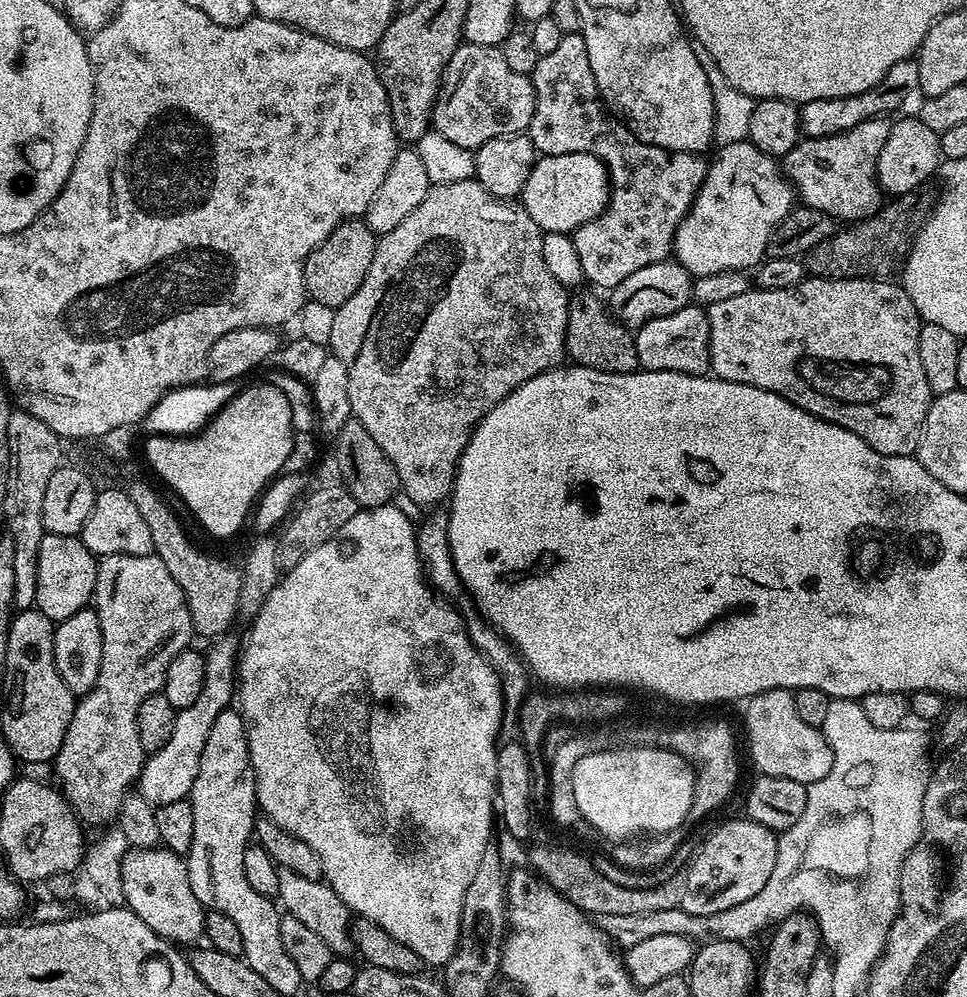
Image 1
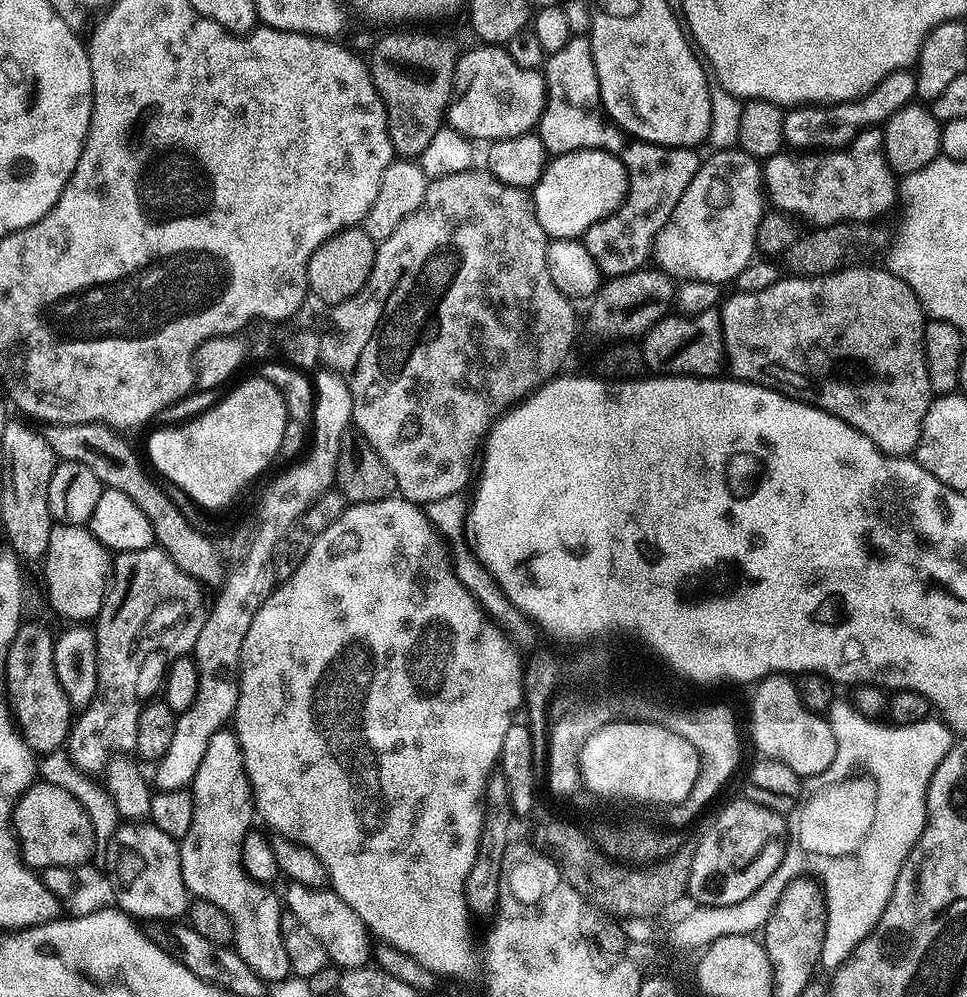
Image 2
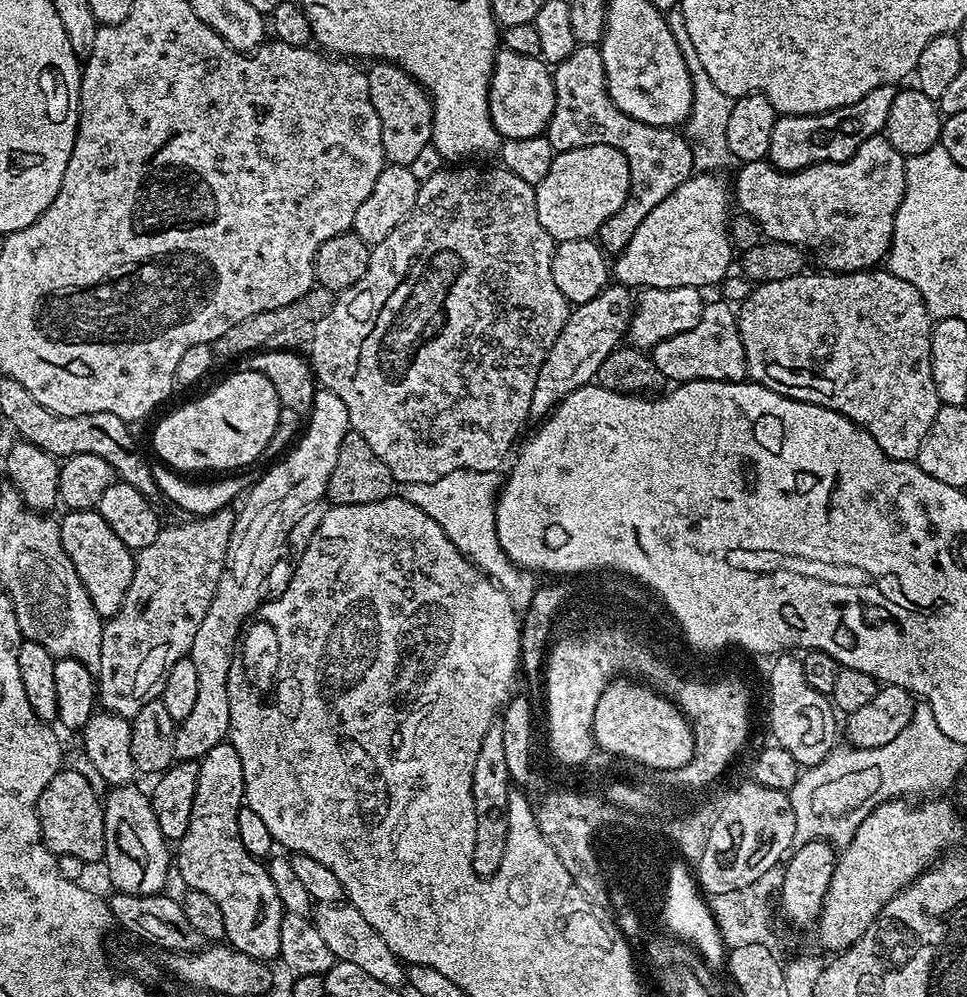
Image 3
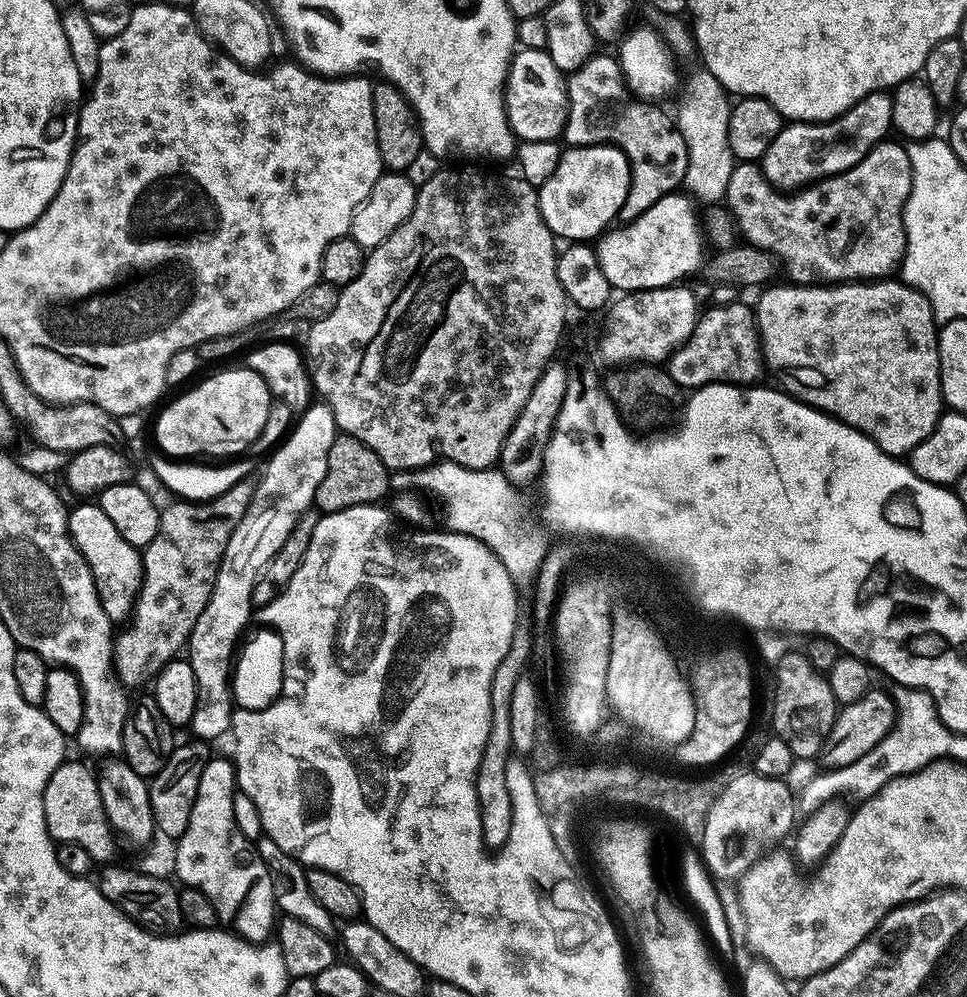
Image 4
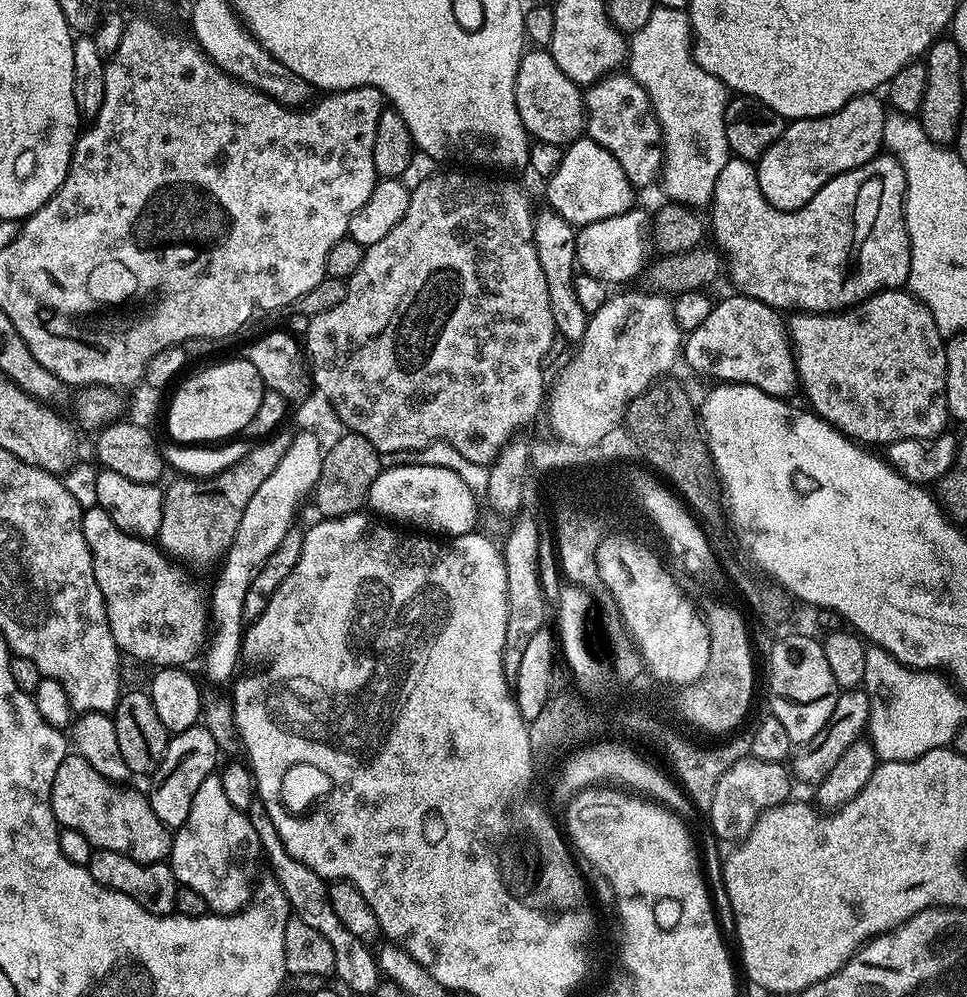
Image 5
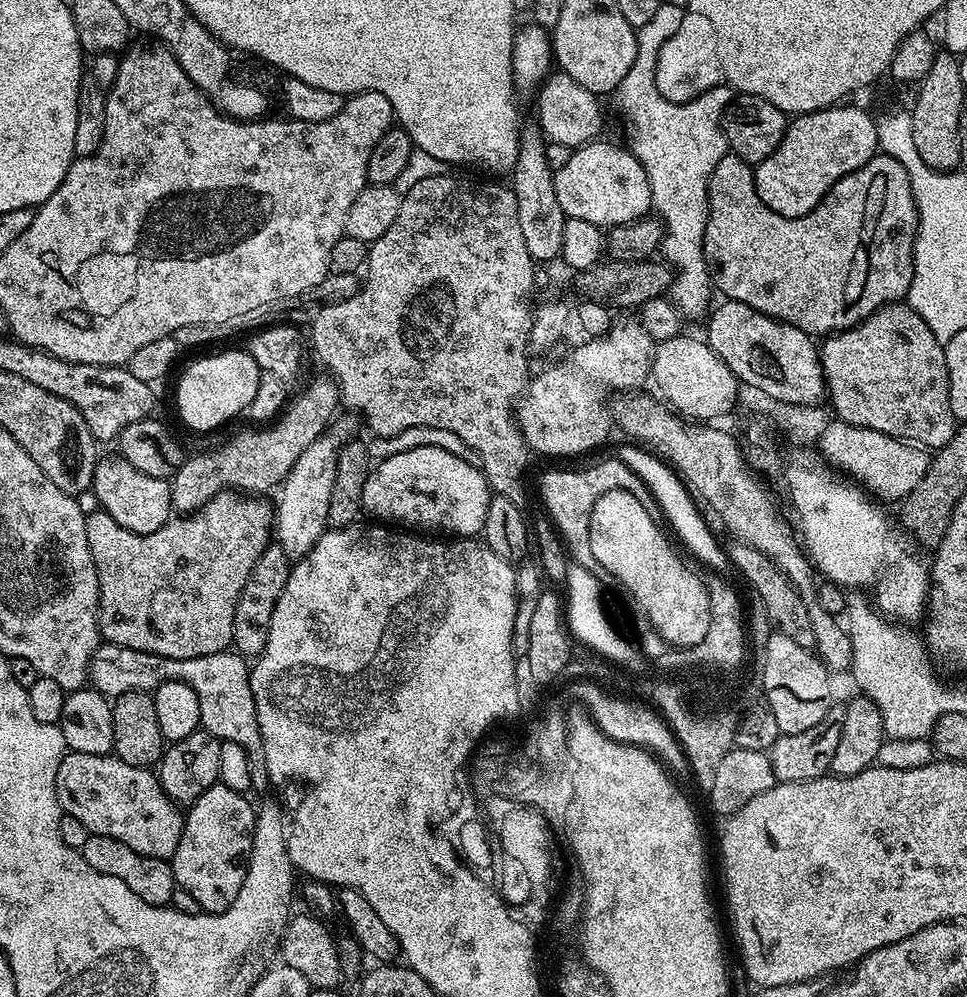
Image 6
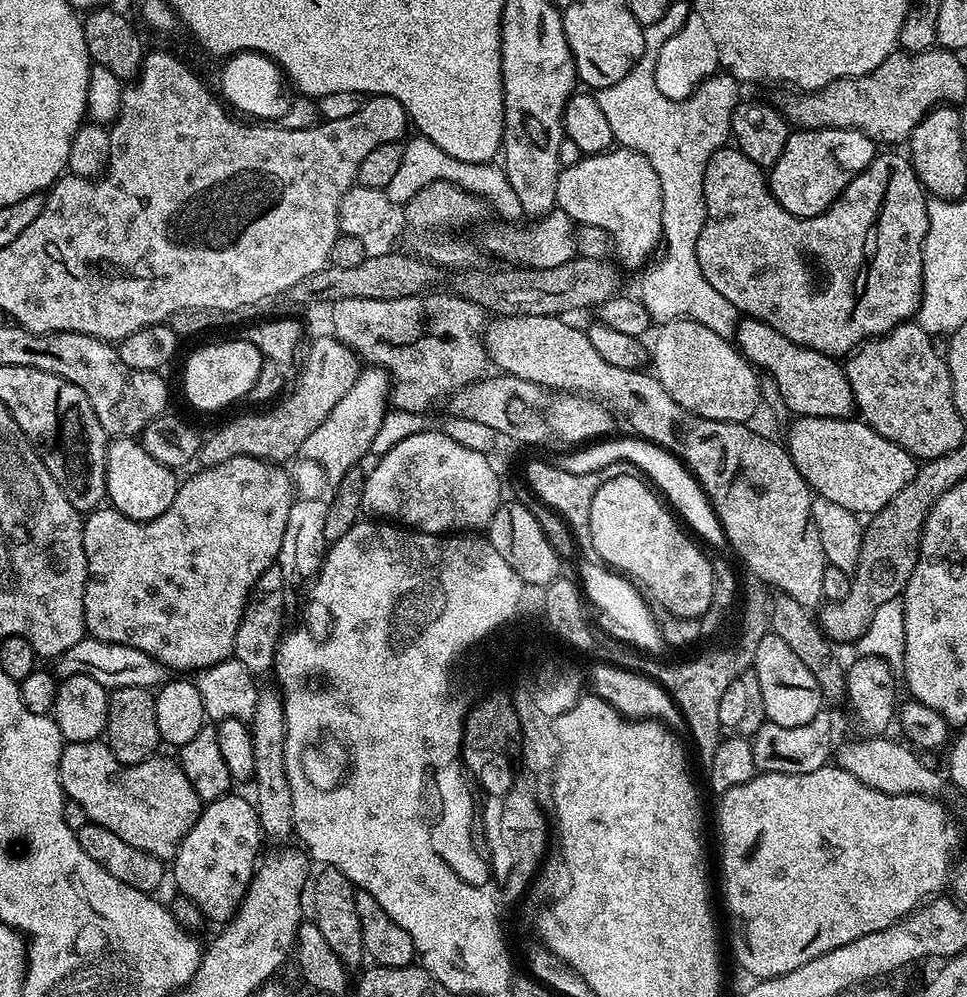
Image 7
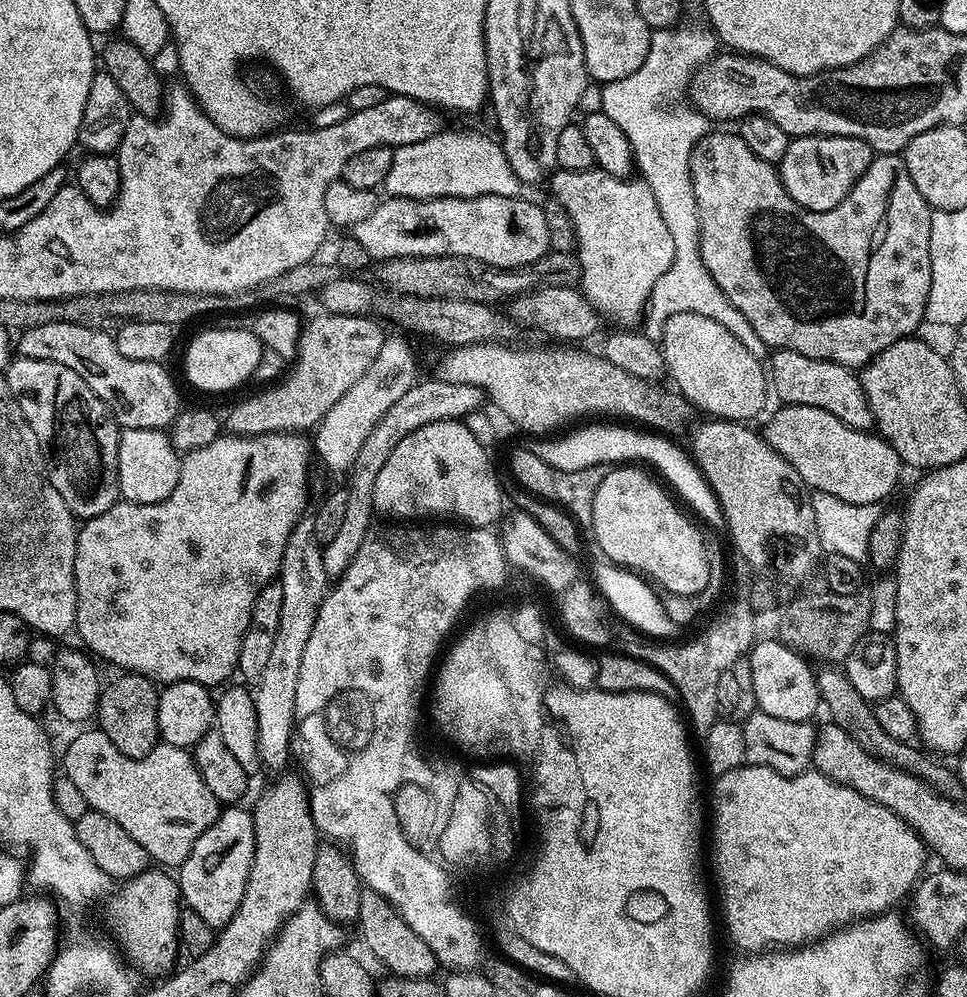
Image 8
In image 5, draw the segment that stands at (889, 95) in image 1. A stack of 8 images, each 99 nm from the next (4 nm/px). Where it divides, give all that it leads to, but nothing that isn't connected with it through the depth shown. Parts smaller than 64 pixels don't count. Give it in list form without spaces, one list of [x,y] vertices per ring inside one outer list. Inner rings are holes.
[[[876,94],[855,96],[842,106],[842,110],[829,116],[791,121],[778,142],[755,161],[758,186],[766,202],[783,212],[793,212],[806,206],[806,202],[810,202],[830,178],[874,159],[884,142],[886,115],[885,101],[878,97]]]

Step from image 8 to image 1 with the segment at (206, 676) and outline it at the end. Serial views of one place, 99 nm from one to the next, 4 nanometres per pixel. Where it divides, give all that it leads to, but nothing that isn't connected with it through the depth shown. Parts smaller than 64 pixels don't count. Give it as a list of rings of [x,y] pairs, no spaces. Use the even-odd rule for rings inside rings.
[[[45,534],[38,546],[38,586],[35,607],[46,618],[59,622],[93,603],[96,590],[97,557],[84,545],[79,536]]]

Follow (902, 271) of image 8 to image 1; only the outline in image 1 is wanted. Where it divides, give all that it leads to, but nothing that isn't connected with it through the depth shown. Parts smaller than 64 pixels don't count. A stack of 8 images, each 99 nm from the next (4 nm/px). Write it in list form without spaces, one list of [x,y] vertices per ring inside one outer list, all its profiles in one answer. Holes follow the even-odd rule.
[[[874,116],[833,136],[801,139],[782,157],[783,175],[794,185],[799,203],[805,208],[825,212],[840,222],[862,221],[879,211],[882,189],[876,180],[876,167],[878,154],[882,154],[891,129],[892,124],[885,117]]]

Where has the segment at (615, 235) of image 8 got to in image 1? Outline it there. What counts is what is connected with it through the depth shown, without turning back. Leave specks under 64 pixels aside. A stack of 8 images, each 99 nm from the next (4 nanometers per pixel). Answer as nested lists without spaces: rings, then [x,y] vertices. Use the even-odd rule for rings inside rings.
[[[590,154],[540,156],[526,178],[522,206],[534,218],[541,233],[575,232],[578,226],[593,220],[608,205],[608,169]]]

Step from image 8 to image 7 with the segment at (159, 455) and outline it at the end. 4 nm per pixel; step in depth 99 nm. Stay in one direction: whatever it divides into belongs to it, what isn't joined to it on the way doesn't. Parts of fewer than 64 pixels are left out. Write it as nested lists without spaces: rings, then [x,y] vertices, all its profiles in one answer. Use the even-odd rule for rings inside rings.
[[[116,438],[109,443],[106,454],[106,497],[107,503],[131,520],[153,520],[174,502],[178,487],[177,473],[162,466],[162,462],[150,458],[136,438]]]

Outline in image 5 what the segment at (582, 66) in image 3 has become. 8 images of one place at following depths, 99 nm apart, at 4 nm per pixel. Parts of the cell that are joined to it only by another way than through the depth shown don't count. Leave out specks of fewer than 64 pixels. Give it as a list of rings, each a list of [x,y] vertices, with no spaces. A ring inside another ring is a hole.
[[[613,74],[595,80],[584,92],[584,130],[587,139],[598,142],[626,170],[633,189],[648,188],[659,181],[664,166],[664,131],[652,109],[650,98],[632,75]]]

